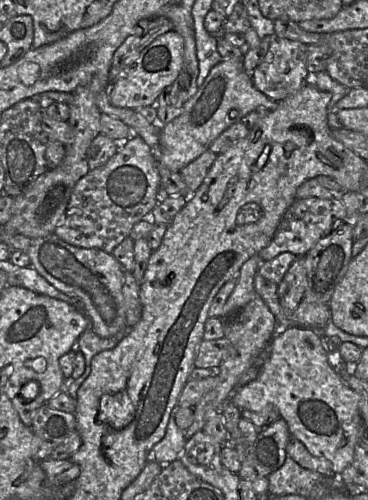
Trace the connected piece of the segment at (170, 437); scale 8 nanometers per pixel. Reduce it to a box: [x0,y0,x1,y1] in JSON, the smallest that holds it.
[150,405,187,465]

